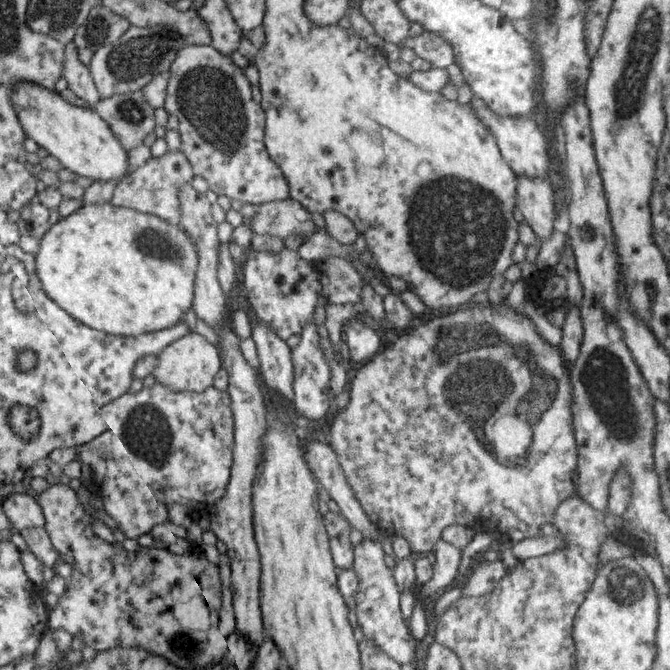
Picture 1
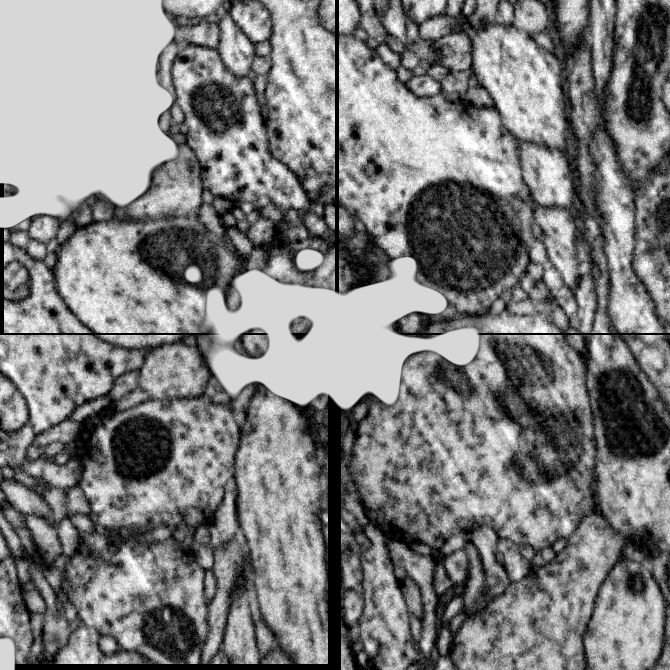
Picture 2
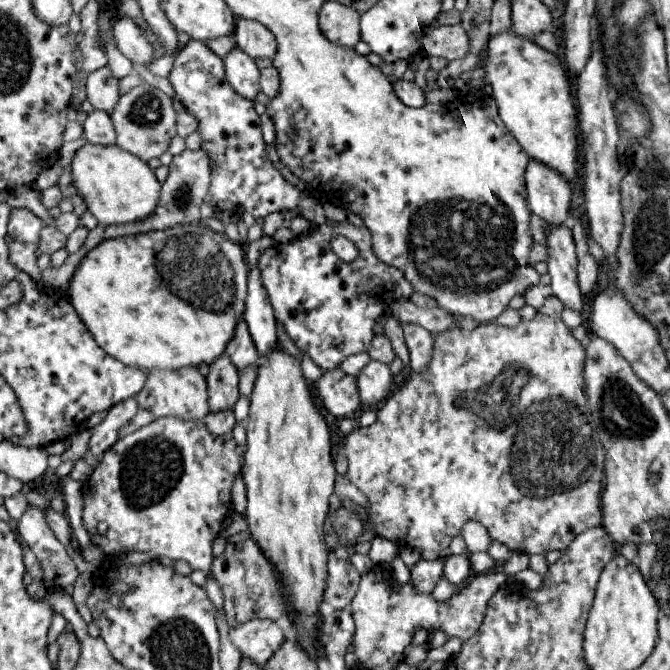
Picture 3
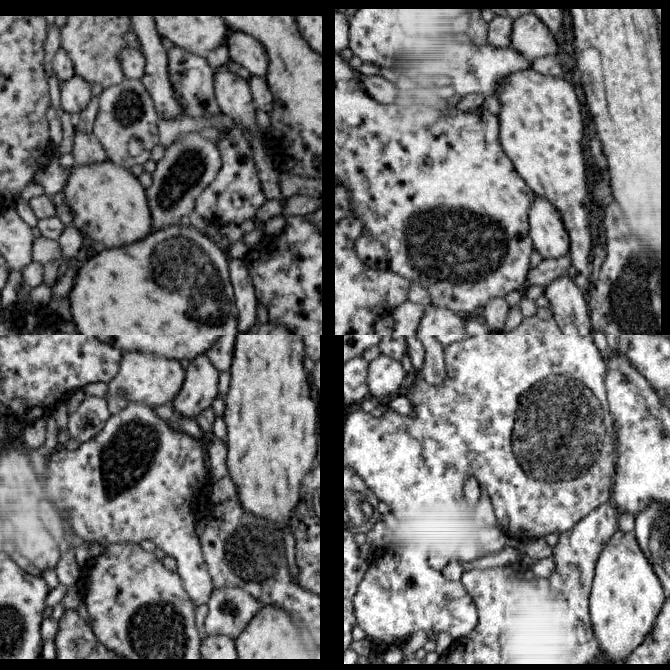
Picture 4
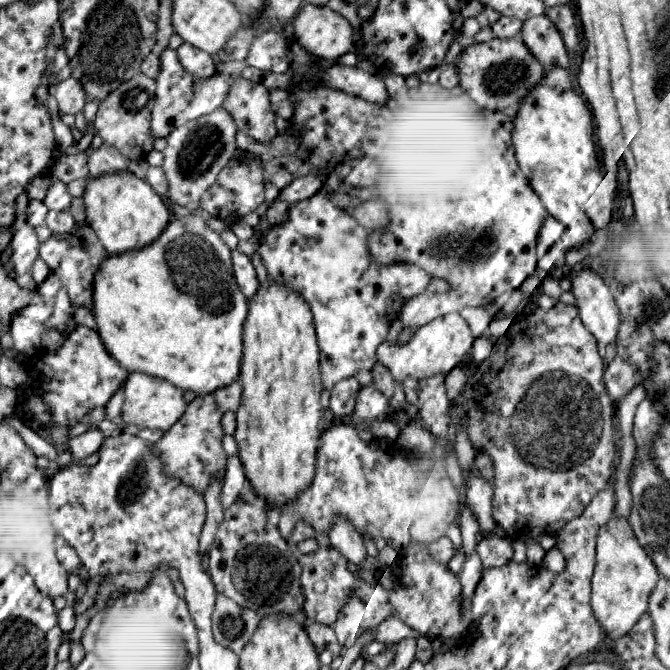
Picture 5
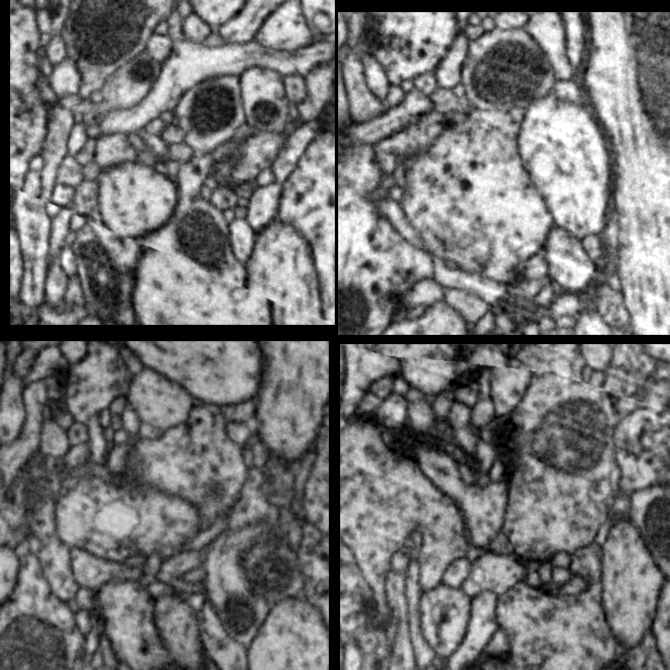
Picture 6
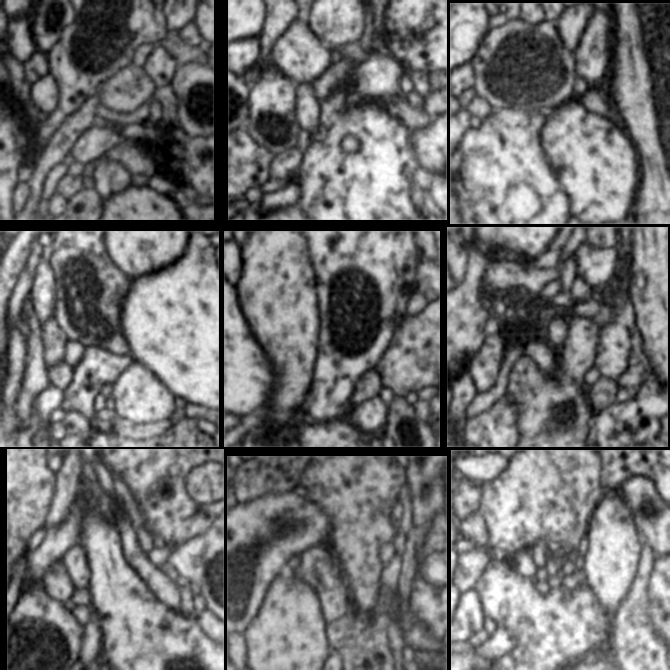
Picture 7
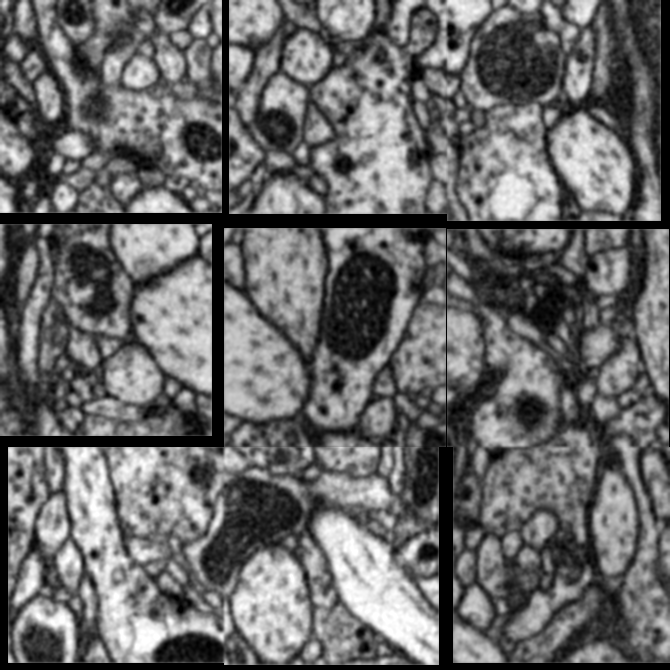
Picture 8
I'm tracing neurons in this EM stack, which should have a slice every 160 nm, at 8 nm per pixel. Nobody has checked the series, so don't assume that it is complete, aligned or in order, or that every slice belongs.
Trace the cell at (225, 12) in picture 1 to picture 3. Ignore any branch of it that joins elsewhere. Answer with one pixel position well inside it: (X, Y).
(241, 71)

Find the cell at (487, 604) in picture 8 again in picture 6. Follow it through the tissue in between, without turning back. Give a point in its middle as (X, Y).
(482, 624)

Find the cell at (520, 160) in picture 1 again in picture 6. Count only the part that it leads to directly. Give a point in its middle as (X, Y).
(571, 268)

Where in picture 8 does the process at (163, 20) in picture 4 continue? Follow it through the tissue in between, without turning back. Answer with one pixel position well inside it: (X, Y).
(247, 17)

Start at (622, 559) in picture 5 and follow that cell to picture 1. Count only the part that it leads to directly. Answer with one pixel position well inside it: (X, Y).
(614, 630)

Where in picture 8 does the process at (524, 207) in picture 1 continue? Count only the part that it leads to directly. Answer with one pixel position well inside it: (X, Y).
(618, 374)

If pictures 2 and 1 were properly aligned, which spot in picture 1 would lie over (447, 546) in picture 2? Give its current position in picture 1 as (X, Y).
(435, 536)

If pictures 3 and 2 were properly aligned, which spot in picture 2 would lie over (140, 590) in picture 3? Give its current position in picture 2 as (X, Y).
(128, 574)

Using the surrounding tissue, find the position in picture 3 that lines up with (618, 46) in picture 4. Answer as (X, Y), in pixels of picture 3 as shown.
(624, 28)

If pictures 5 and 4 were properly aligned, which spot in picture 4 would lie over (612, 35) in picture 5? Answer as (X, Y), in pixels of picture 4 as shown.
(608, 33)

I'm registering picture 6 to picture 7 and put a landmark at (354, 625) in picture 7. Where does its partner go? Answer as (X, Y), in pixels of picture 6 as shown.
(368, 629)

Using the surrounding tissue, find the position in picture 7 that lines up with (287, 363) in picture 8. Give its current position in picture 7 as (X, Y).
(280, 366)

